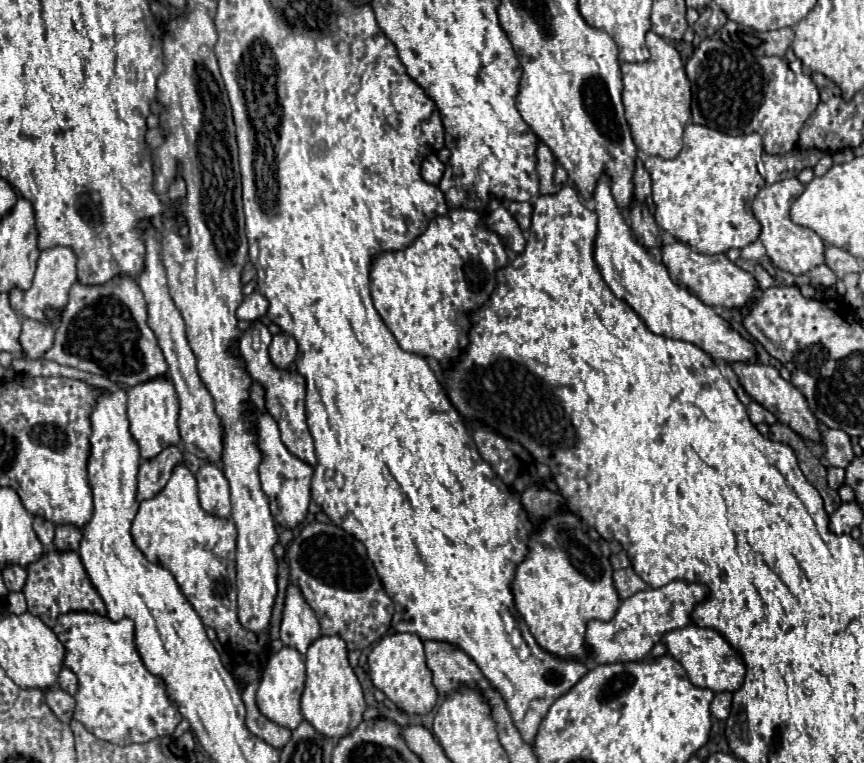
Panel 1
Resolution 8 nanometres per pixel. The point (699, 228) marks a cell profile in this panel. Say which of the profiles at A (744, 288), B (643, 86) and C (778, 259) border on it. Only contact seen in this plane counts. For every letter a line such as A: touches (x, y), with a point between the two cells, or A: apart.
A: touches (698, 251)
B: touches (679, 150)
C: touches (754, 215)

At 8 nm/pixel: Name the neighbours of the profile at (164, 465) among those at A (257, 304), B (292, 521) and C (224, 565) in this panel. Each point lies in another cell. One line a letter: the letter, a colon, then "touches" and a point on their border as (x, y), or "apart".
A: apart
B: apart
C: touches (163, 486)

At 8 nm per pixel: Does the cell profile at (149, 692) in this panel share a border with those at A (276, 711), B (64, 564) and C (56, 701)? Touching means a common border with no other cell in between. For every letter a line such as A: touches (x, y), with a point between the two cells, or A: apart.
A: apart
B: touches (77, 610)
C: touches (74, 707)

